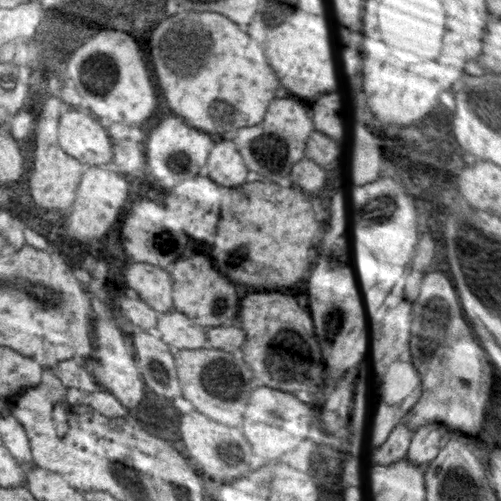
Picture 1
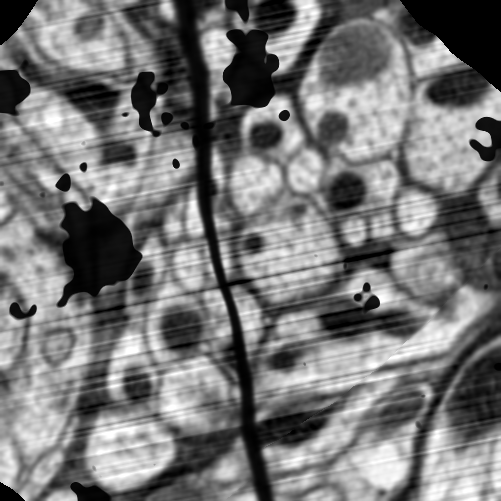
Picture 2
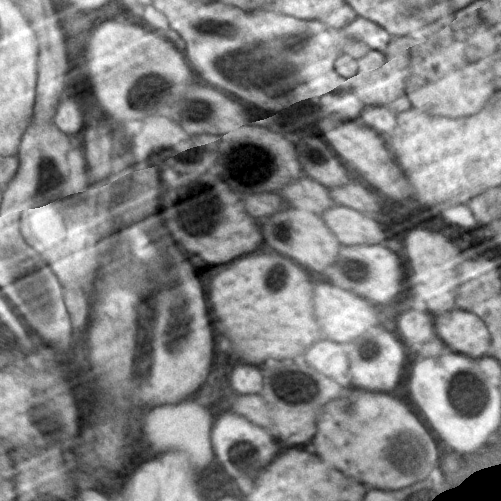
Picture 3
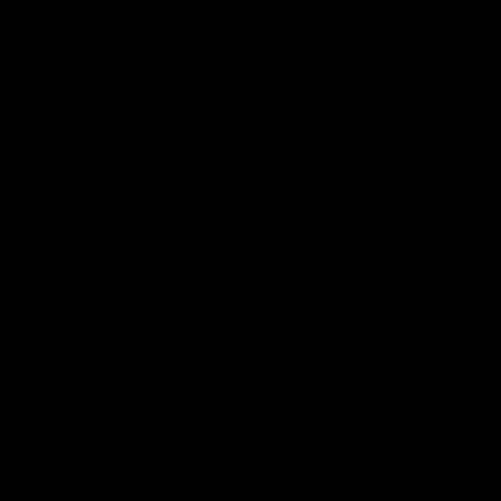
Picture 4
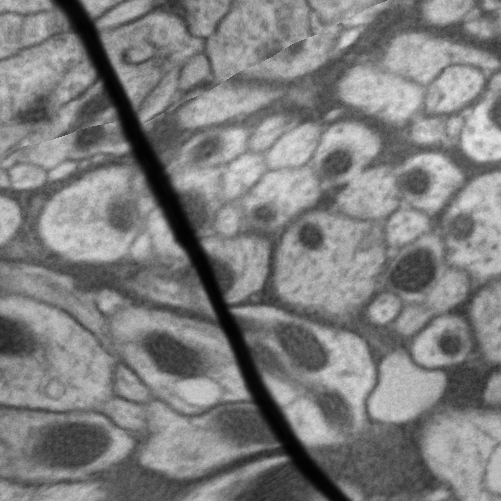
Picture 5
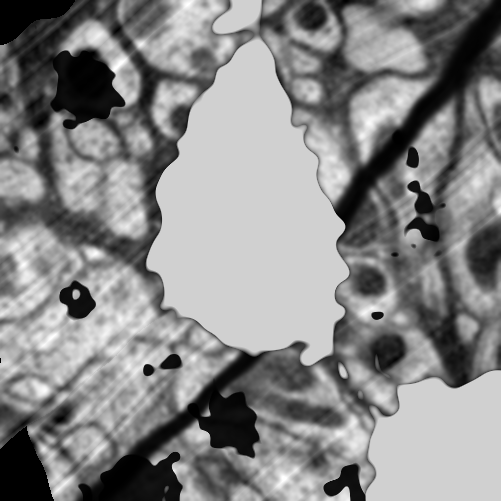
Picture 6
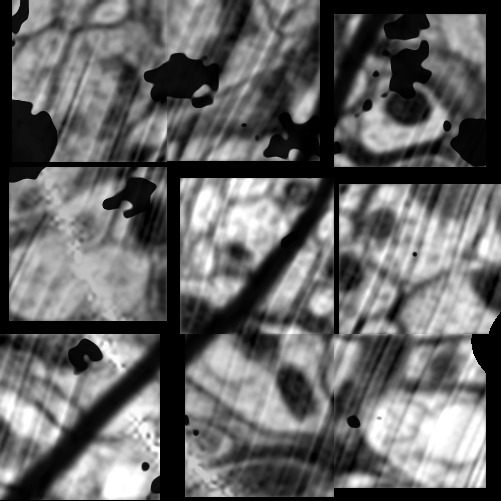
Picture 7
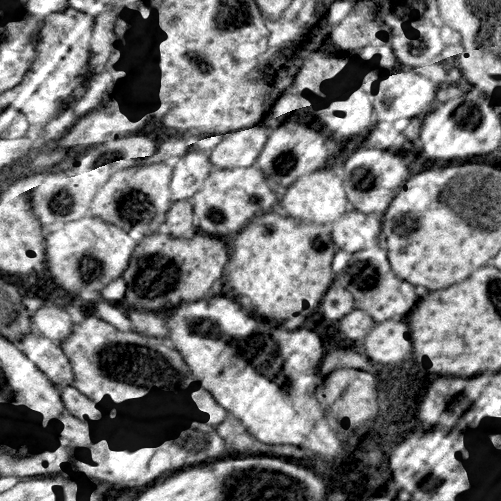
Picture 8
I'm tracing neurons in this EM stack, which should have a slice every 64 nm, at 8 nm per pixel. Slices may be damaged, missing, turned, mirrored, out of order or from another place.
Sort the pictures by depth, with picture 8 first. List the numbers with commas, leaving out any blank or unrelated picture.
8, 2, 7, 1, 5, 6, 3

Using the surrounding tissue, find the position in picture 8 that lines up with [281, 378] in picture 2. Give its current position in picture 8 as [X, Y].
[179, 334]

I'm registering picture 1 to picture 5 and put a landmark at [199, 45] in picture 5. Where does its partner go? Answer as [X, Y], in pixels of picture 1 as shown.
[49, 372]

